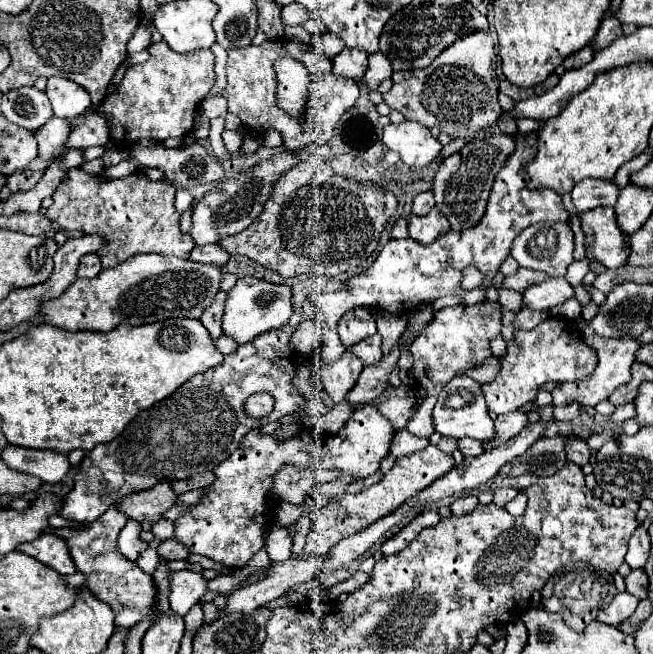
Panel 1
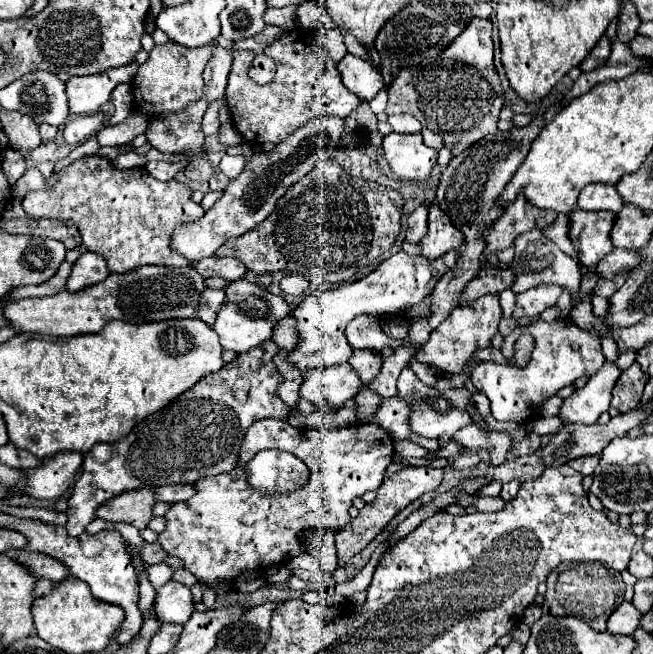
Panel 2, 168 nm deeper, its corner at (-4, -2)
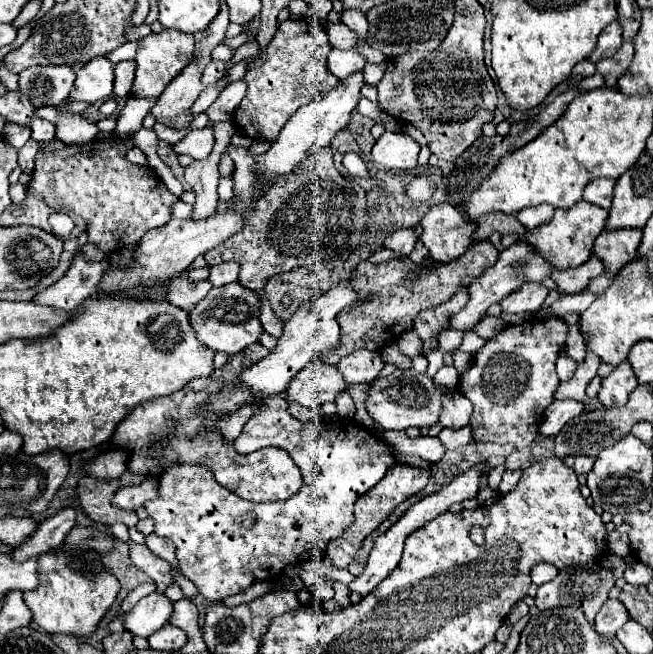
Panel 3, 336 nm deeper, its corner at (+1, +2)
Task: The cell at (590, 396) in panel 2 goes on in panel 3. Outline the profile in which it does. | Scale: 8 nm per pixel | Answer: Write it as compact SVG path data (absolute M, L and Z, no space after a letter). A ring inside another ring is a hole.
M554 400L540 422L538 432L544 436L556 436L566 422L580 416L584 412L584 404L578 400Z

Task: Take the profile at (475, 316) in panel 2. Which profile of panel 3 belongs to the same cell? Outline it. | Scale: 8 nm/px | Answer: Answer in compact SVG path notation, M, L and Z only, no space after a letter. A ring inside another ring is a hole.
M466 290L458 292L458 296L454 296L454 300L450 300L450 304L444 304L442 308L432 308L430 312L422 312L422 316L418 316L418 320L414 320L414 328L422 340L422 354L430 354L434 350L438 350L440 342L438 336L448 330L450 326L450 318L460 312L462 306L466 306L468 302L468 294Z

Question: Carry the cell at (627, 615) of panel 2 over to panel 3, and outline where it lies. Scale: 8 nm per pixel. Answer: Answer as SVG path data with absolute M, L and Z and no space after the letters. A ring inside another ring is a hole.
M606 600L600 612L596 614L594 628L604 636L614 636L628 620L630 620L630 614L620 600Z

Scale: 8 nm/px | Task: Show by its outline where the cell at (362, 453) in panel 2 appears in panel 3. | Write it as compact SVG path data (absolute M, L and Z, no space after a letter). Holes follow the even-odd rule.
M278 394L268 396L262 404L264 406L244 424L242 434L234 440L234 448L238 454L250 454L262 446L284 448L302 472L304 486L298 490L298 494L282 502L258 504L242 500L228 488L220 486L206 466L178 464L174 468L168 468L160 476L162 488L158 500L150 500L144 504L150 518L154 518L156 522L154 532L174 542L182 574L194 582L202 596L214 602L242 592L254 580L278 578L288 564L304 564L310 558L324 556L328 542L342 536L350 522L354 522L352 506L358 500L358 496L366 494L374 484L378 484L378 480L382 480L382 476L396 462L392 448L374 430L368 430L354 420L300 422L286 412L288 404Z

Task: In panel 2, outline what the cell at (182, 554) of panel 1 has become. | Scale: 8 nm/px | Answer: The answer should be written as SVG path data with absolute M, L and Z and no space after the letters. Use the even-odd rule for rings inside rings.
M155 542L155 544L143 544L141 550L139 550L139 556L145 564L159 564L163 562L169 554Z

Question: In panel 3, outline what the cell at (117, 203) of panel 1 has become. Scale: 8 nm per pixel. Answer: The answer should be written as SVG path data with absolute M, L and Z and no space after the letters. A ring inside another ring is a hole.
M130 137L118 138L115 142L92 140L82 146L68 146L60 140L54 140L48 146L54 148L54 152L48 156L36 156L36 168L32 182L28 184L28 190L38 200L46 202L52 210L80 216L88 224L88 244L94 244L104 254L122 248L134 248L148 230L158 228L170 220L172 204L180 198L164 186L164 182L154 174L152 168L130 164L124 158L126 150L134 147Z

